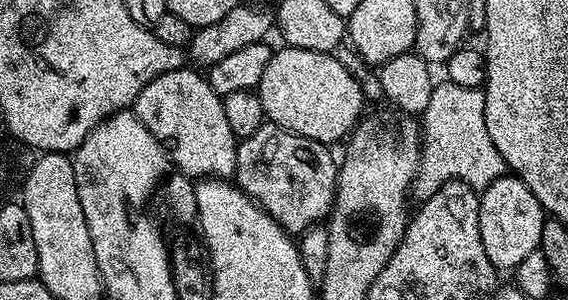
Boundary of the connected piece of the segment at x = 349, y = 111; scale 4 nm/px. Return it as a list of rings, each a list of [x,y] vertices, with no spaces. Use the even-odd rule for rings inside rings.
[[[284,46],[282,50],[276,50],[272,54],[265,73],[261,73],[257,94],[263,106],[264,116],[281,129],[292,131],[301,137],[309,137],[318,143],[335,145],[338,139],[346,140],[364,114],[362,111],[365,96],[362,82],[358,78],[354,79],[350,69],[341,60],[334,59],[334,54],[288,46]]]

